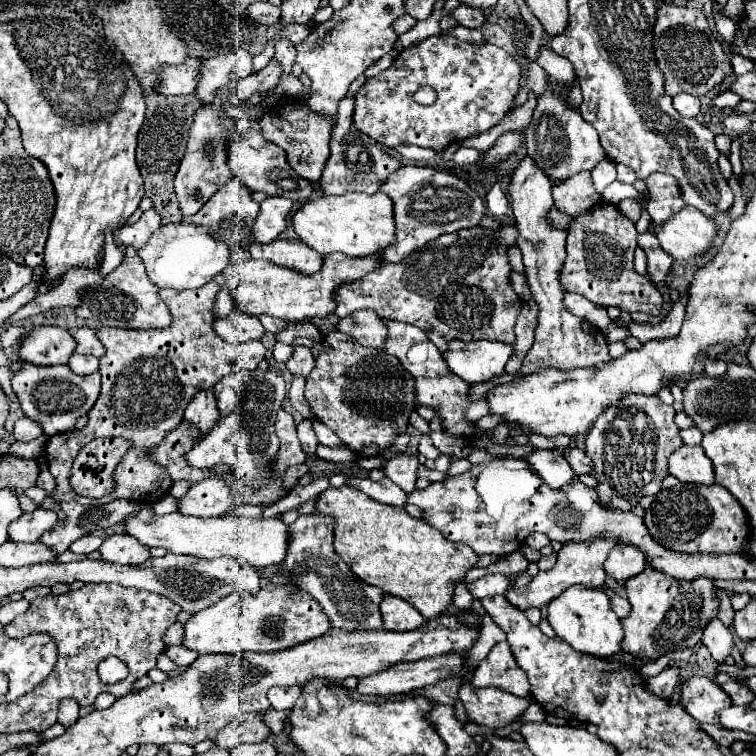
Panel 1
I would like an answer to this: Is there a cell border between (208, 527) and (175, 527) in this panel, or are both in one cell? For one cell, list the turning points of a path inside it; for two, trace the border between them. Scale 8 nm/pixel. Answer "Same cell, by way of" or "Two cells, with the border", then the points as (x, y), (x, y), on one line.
Same cell, by way of (191, 528)

